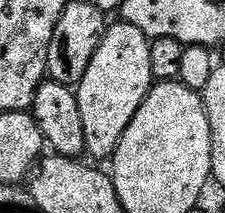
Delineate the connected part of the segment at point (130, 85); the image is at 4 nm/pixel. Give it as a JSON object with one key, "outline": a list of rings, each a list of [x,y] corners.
{"outline":[[[124,22],[110,23],[91,58],[90,66],[75,87],[79,114],[83,114],[85,151],[94,161],[108,161],[119,146],[119,138],[131,126],[131,118],[143,106],[155,81],[151,70],[151,40],[139,30]]]}

